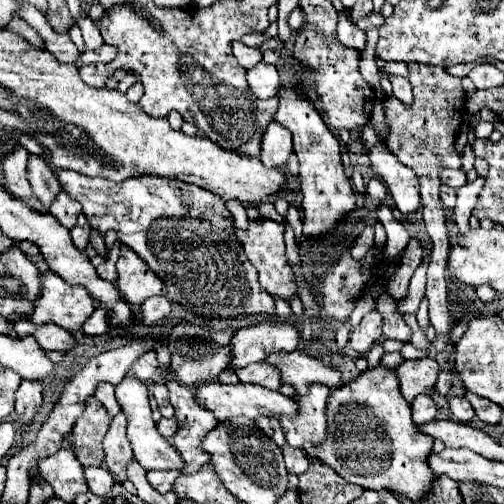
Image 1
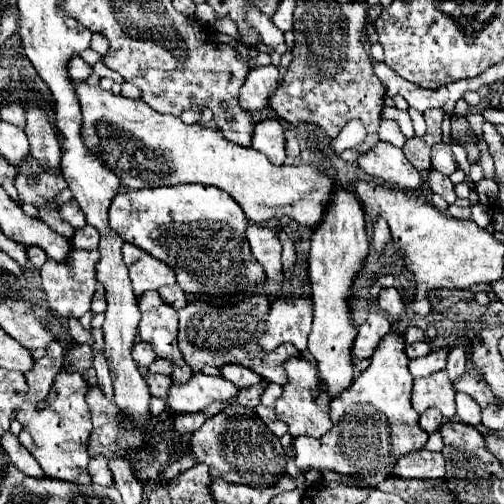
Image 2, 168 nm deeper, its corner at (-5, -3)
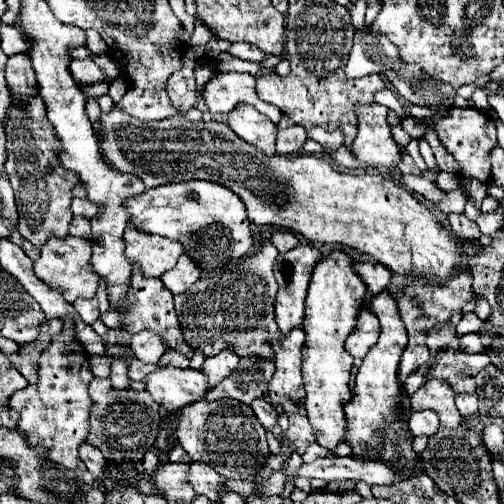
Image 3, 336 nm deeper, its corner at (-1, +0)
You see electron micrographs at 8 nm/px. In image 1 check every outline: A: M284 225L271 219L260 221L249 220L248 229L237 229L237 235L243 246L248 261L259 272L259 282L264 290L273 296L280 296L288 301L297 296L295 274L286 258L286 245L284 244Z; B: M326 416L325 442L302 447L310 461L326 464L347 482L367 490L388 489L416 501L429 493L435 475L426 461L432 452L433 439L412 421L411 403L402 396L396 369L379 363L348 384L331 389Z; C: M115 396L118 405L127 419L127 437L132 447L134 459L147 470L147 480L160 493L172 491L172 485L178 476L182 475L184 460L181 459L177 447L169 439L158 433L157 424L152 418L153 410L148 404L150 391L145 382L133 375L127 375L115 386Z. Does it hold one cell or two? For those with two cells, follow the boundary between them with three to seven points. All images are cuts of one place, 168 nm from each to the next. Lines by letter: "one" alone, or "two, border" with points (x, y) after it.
A: one
B: one
C: two, border (147, 471), (159, 469), (178, 469), (181, 471)

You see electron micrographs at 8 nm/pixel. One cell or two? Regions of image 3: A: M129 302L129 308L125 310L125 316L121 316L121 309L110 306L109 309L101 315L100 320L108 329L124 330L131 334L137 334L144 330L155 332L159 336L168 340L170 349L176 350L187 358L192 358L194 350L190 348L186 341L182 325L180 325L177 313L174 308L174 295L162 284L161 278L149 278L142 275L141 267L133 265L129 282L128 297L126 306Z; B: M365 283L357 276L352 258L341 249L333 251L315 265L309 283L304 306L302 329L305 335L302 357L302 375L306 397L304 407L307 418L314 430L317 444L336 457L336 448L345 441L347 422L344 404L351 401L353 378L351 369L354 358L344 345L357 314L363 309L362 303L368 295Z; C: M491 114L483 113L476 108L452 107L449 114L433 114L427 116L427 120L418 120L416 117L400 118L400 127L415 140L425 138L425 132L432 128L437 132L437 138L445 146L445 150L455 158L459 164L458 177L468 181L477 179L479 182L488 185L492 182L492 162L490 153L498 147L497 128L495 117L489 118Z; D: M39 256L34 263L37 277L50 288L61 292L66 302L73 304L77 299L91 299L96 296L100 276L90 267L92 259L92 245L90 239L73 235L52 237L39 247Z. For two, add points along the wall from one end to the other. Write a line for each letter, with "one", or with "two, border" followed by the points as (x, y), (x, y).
A: one
B: one
C: one
D: one

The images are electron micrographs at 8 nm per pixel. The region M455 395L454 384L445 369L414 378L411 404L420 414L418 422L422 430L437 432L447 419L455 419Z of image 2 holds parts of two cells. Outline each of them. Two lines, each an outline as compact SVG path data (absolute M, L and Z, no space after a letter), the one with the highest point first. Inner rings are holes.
M442 369L427 377L414 378L411 404L419 414L433 407L441 412L446 420L455 419L455 395L454 384L451 384L447 370Z
M433 407L423 411L418 419L419 426L421 426L422 430L427 431L427 433L439 431L445 421L444 415Z

